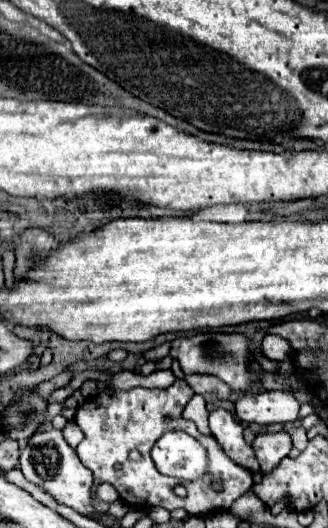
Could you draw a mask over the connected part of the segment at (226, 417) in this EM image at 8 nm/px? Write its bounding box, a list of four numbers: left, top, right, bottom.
[210,408,260,472]

